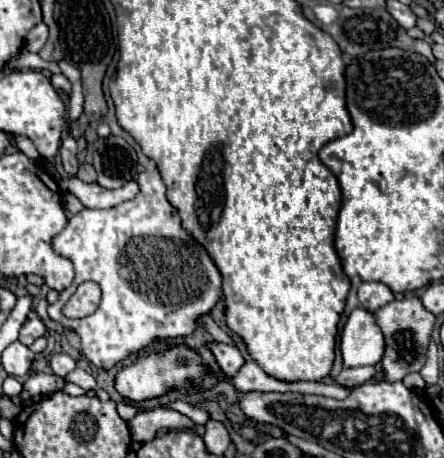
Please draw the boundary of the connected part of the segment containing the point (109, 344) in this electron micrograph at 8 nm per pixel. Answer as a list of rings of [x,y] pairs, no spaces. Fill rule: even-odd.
[[[144,170],[138,176],[140,194],[136,198],[122,202],[110,210],[90,210],[84,208],[82,212],[74,214],[66,228],[52,238],[52,250],[60,256],[70,258],[76,268],[76,278],[70,288],[62,290],[58,300],[48,306],[48,316],[62,324],[64,328],[74,330],[82,338],[82,352],[84,356],[98,368],[112,368],[116,362],[124,360],[132,352],[138,352],[146,348],[152,340],[174,340],[182,336],[190,336],[194,332],[194,324],[200,318],[200,314],[208,312],[220,298],[220,286],[222,276],[218,274],[218,268],[214,266],[212,258],[206,254],[206,250],[190,238],[182,226],[178,212],[170,206],[166,200],[166,186],[158,174],[158,170]],[[84,280],[94,280],[102,288],[102,302],[100,312],[94,312],[92,316],[84,320],[68,320],[60,308],[70,298],[70,294],[76,290],[76,286]]]

